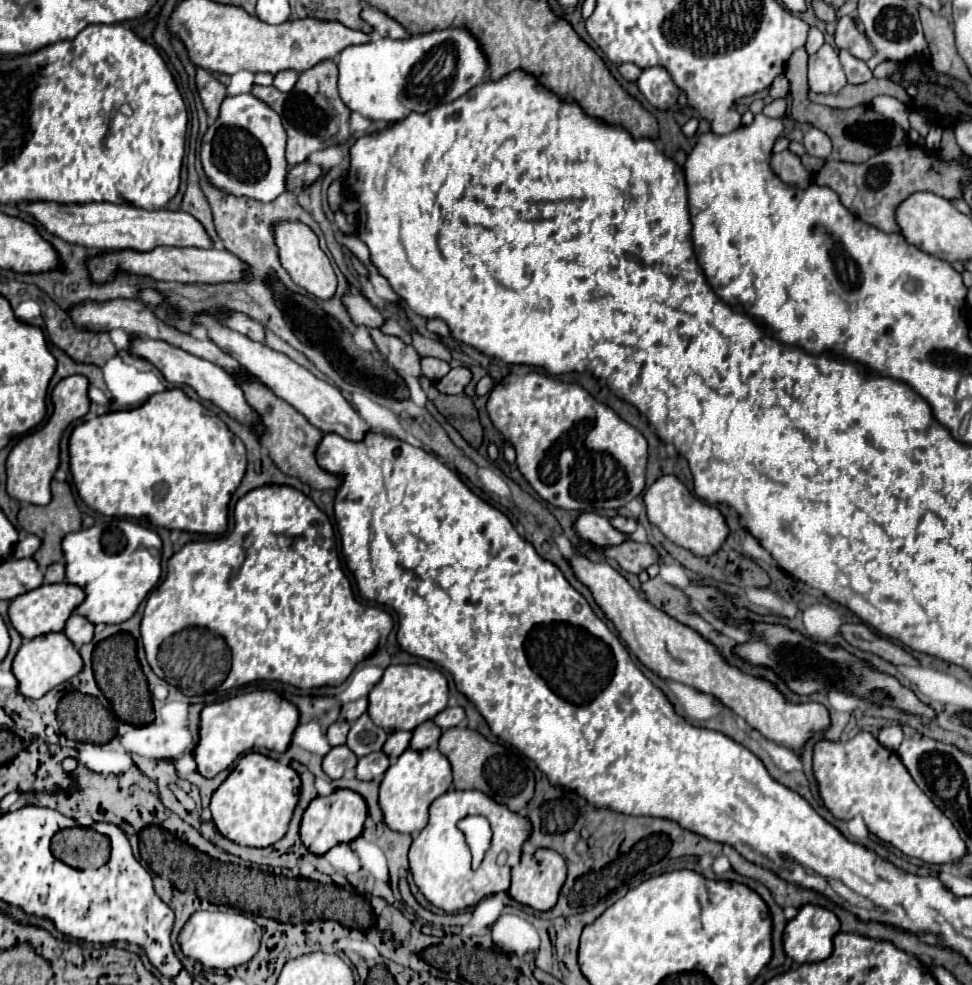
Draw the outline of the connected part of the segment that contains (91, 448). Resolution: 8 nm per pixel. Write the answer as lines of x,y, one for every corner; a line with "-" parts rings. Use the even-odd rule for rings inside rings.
167,389
163,393
157,393
153,397
149,397
141,407
131,409
131,411
115,411
115,413
105,413
101,417
89,419
85,423
79,423
69,439
69,457
71,457
71,475
77,487
79,497
95,511
103,513
103,515
115,515
115,517
133,517
133,519
147,519
153,527
165,527
165,529
179,529
179,531
189,531
189,533
203,533
203,535
223,535
227,531
227,523
229,523
229,501
235,493
235,489
239,487
243,475
245,475
245,467
247,467
247,459
245,459
245,447
241,447
233,433
229,431
229,427
217,417
213,415
207,407
203,407
199,401
189,399
181,389
-
157,485
169,485
169,493
165,493
163,497
159,497
155,493

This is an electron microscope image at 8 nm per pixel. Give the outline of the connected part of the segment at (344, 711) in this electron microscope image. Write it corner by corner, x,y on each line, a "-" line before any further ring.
361,697
357,701
351,701
351,703
345,703
341,707
341,717
349,723
353,723
355,719
359,719
363,713
367,711
367,697

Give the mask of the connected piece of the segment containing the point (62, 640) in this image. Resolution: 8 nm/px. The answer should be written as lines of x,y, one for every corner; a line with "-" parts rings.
47,633
31,641
25,641
13,661
13,673
19,681
19,691
29,699
43,697
53,687
69,681
81,671
83,671
83,659
79,651
73,647
73,643
65,637
65,633

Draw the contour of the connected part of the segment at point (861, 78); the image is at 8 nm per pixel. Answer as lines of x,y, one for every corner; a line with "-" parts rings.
847,49
839,51
839,61
841,61
843,69
845,69
845,75
847,75
849,83
859,85
859,83
867,81
867,63
865,61
855,59

